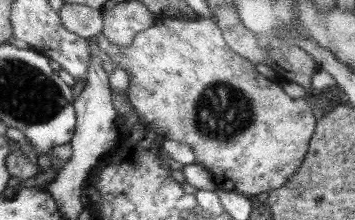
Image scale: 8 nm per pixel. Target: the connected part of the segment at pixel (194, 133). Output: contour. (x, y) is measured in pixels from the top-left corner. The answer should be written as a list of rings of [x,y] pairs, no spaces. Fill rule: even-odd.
[[[204,18],[197,20],[169,19],[170,20],[167,20],[167,24],[163,24],[162,21],[159,21],[154,26],[151,26],[151,28],[137,32],[133,41],[131,41],[131,44],[127,45],[127,47],[119,47],[119,45],[111,43],[103,33],[99,33],[94,38],[97,46],[111,58],[114,65],[121,67],[131,76],[126,95],[130,103],[134,106],[134,110],[144,120],[146,127],[151,132],[161,135],[165,141],[173,140],[175,142],[181,142],[181,144],[187,144],[187,146],[191,148],[191,152],[195,154],[194,163],[200,165],[211,174],[213,182],[217,184],[219,189],[233,191],[246,197],[255,197],[261,194],[261,192],[269,192],[281,187],[281,185],[287,182],[287,179],[291,178],[291,175],[301,167],[304,156],[307,154],[309,141],[316,128],[316,119],[315,116],[313,116],[312,106],[306,101],[305,96],[292,98],[287,95],[281,86],[261,75],[261,73],[257,71],[256,65],[251,63],[249,59],[245,59],[245,57],[233,51],[232,48],[229,48],[215,20]]]

